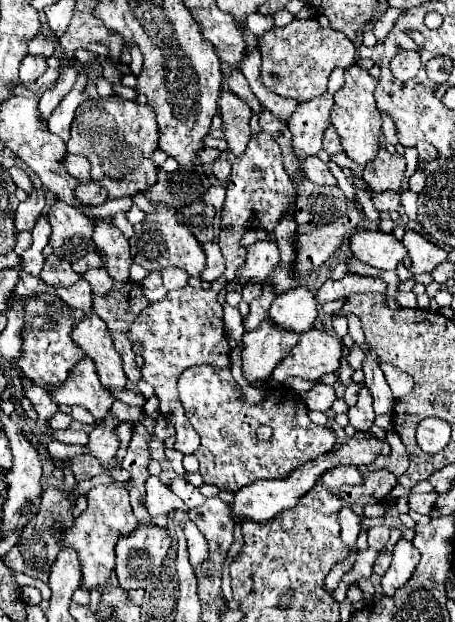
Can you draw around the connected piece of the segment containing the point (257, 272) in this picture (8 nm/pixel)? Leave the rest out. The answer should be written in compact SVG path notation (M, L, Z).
M257 241L253 245L247 247L247 261L245 261L245 267L239 275L239 283L245 285L245 283L263 283L269 273L277 267L277 263L281 261L281 255L279 255L279 249L275 243L271 241Z

